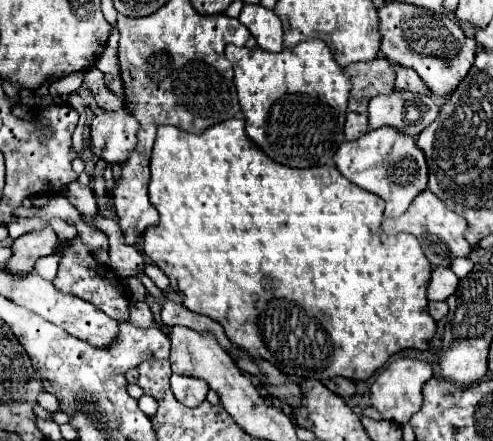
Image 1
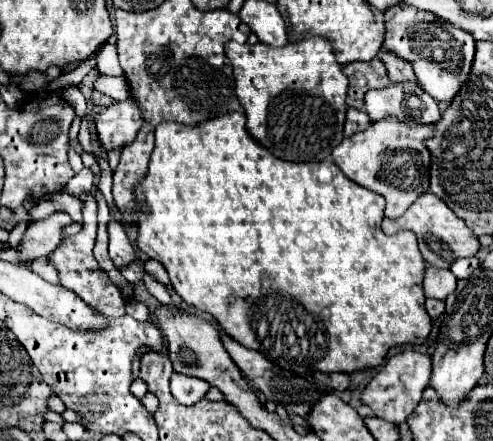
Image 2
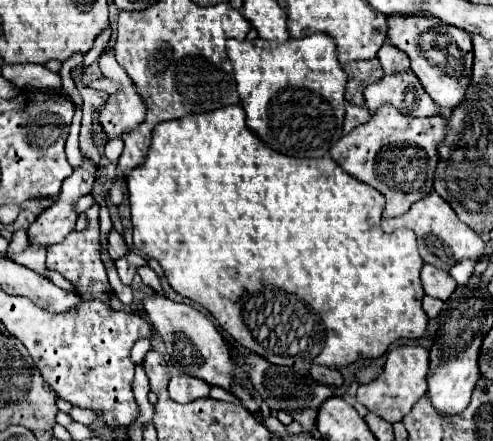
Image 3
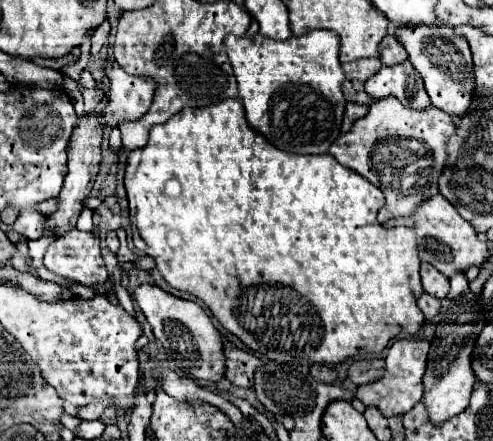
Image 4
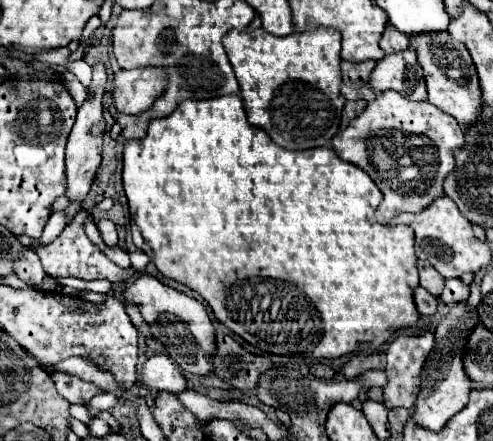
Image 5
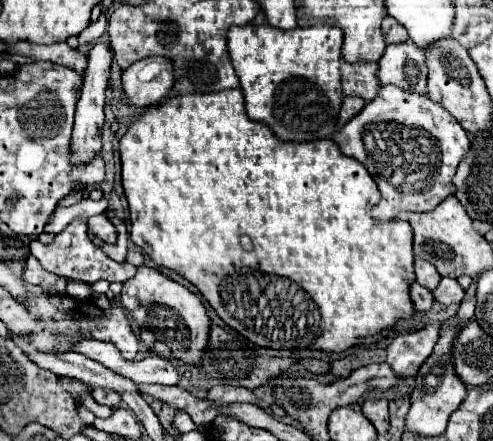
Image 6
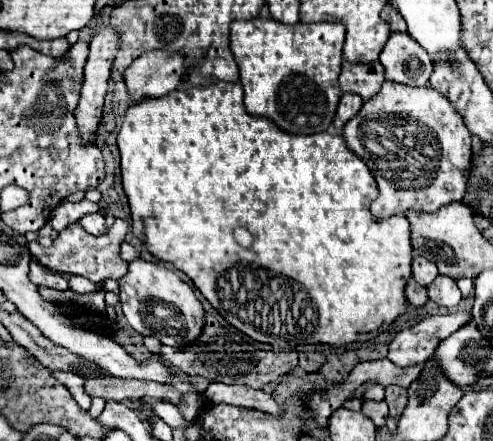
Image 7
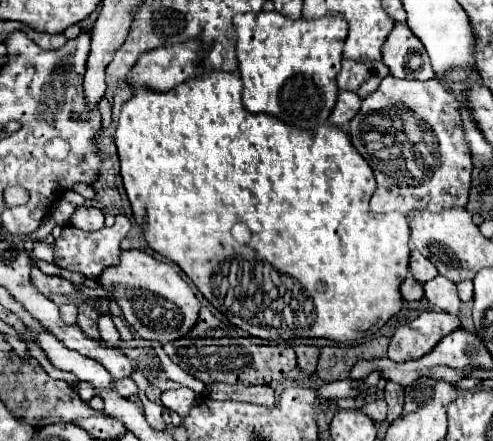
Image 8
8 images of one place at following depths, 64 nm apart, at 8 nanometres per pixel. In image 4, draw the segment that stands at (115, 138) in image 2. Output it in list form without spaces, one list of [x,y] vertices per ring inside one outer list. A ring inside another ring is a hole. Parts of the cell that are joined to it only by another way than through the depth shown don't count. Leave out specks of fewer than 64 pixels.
[[[106,64],[106,76],[110,78],[110,102],[104,108],[106,122],[118,126],[122,120],[138,120],[152,104],[156,80],[152,76],[132,76],[116,64]]]

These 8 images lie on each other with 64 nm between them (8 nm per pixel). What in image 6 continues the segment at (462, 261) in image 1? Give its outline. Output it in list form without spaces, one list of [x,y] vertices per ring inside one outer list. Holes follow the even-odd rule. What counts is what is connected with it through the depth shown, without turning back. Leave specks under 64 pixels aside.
[[[442,278],[438,288],[432,290],[432,296],[436,302],[444,304],[444,306],[452,306],[464,300],[464,290],[460,288],[460,284],[454,278]]]

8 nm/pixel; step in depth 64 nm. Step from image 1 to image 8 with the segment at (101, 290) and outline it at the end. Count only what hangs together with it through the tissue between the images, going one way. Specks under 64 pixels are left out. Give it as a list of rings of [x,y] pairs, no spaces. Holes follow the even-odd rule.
[[[116,216],[114,226],[91,232],[86,232],[80,228],[64,228],[60,238],[54,242],[56,264],[60,268],[80,272],[86,278],[96,280],[100,276],[100,272],[104,272],[104,268],[116,264],[118,254],[120,254],[120,240],[128,234],[130,228],[132,228],[132,222],[130,222],[128,216]]]

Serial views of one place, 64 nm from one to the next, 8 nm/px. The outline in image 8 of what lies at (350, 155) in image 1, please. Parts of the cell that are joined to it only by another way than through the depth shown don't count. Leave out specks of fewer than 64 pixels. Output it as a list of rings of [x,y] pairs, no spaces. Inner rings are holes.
[[[388,74],[378,90],[362,100],[348,132],[376,176],[378,186],[370,200],[374,212],[396,210],[410,216],[414,210],[466,208],[474,166],[464,144],[456,98],[436,78],[420,82]]]

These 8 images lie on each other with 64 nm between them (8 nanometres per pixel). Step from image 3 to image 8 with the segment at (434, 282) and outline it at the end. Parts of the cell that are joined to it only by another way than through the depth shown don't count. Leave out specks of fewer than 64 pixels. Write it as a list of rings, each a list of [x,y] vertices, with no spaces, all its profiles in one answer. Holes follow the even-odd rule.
[[[412,250],[410,252],[410,274],[418,280],[418,282],[428,282],[432,278],[438,276],[438,270],[428,262],[428,258],[424,258],[420,252]]]

